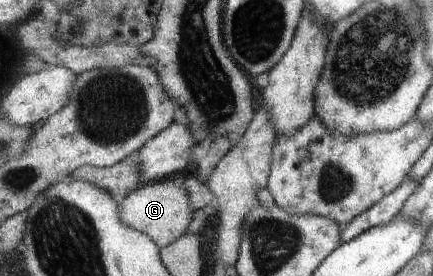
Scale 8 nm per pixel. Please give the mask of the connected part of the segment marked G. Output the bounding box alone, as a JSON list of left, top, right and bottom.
[119,181,192,247]

